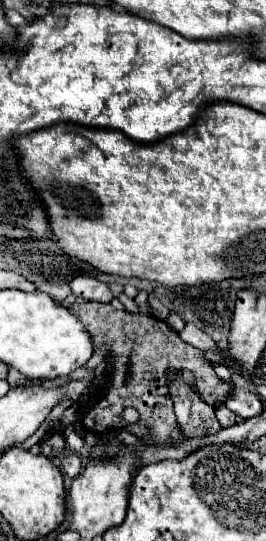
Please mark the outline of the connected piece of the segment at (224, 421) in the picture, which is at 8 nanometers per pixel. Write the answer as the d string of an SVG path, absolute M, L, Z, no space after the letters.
M221 406L221 408L217 408L215 410L217 420L219 420L219 424L223 426L223 428L229 428L229 426L233 426L235 424L235 414L229 410L229 408L225 408L225 406Z

